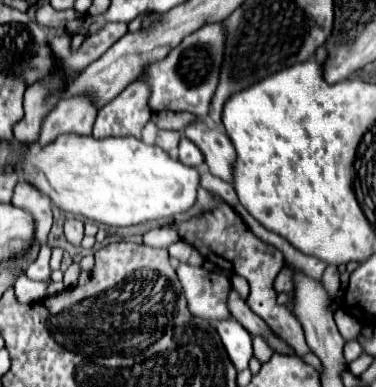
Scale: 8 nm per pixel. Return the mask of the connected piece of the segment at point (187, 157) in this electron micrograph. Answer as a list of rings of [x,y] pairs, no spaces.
[[[182,137],[180,139],[180,147],[178,147],[180,155],[178,159],[184,163],[184,165],[190,165],[190,167],[198,167],[204,163],[204,157],[202,157],[202,151],[188,139],[188,137]]]

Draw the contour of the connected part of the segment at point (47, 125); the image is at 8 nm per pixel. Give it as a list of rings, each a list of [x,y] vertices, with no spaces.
[[[90,97],[62,99],[52,109],[52,113],[48,113],[48,117],[44,117],[38,145],[46,147],[56,137],[66,135],[66,133],[90,135],[94,119],[96,119],[96,107],[92,105]]]

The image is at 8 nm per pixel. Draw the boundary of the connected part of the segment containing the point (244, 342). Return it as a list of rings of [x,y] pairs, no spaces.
[[[232,317],[216,321],[216,331],[232,359],[238,371],[248,367],[248,361],[252,357],[252,337],[250,333]]]

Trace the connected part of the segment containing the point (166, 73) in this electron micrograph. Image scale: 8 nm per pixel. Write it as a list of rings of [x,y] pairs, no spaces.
[[[208,23],[204,27],[200,27],[198,31],[194,31],[190,37],[184,37],[180,45],[176,45],[174,49],[170,49],[170,53],[164,59],[158,61],[150,61],[148,65],[144,65],[142,75],[138,79],[146,81],[146,85],[150,87],[150,97],[148,97],[148,105],[154,113],[158,111],[188,111],[192,115],[198,117],[206,117],[216,85],[220,81],[220,63],[224,61],[224,49],[226,49],[226,29],[222,23]]]

